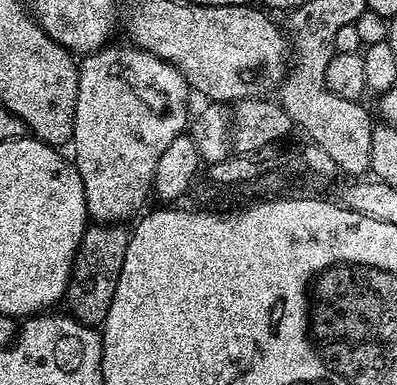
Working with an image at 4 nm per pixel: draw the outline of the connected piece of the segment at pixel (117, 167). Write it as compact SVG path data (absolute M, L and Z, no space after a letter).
M112 48L98 49L79 62L80 82L70 142L70 149L76 152L74 164L82 179L88 216L96 223L128 223L128 220L131 222L145 212L144 204L152 193L158 159L162 159L166 147L181 137L190 125L190 90L186 79L174 66L144 49Z

